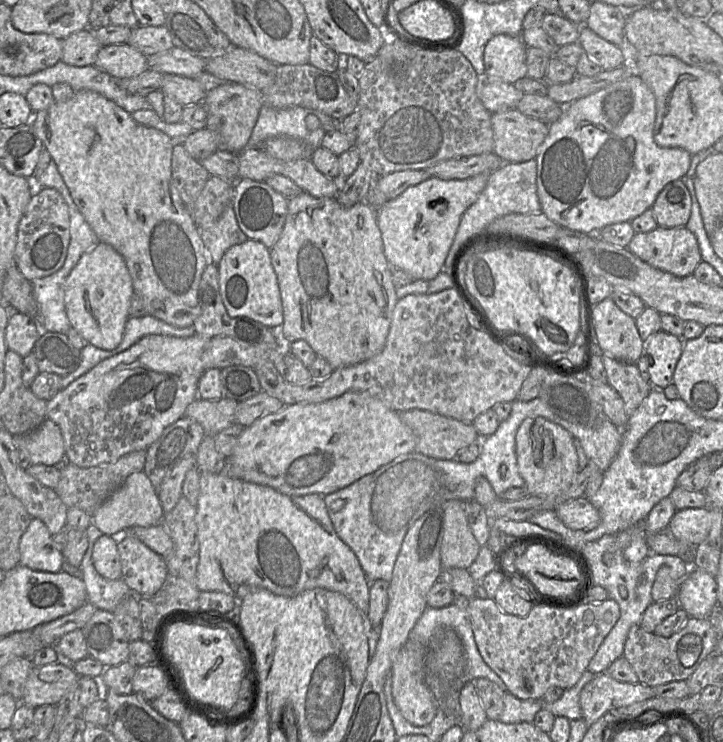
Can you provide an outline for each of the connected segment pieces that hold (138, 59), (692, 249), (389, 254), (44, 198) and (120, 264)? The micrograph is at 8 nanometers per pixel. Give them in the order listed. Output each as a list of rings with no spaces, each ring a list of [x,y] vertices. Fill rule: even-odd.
[[[127,43],[103,46],[94,66],[116,80],[135,77],[149,69],[147,56]]]
[[[656,227],[646,233],[636,233],[627,248],[647,264],[677,277],[692,275],[702,261],[696,236],[686,227]]]
[[[491,173],[467,179],[429,177],[376,209],[384,253],[391,267],[405,271],[415,280],[434,279],[444,268],[463,214],[485,189]]]
[[[41,188],[33,195],[18,224],[14,261],[28,280],[43,278],[57,272],[64,264],[70,242],[68,206],[54,188]]]
[[[101,242],[80,257],[64,283],[64,304],[71,327],[88,344],[103,350],[113,350],[121,343],[133,296],[132,279],[123,257]]]

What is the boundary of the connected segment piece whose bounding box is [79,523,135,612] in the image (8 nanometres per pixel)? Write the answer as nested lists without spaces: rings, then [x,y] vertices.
[[[92,523],[86,528],[86,533],[89,544],[79,569],[86,586],[87,601],[97,609],[113,612],[122,599],[135,594],[122,579],[105,579],[96,571],[92,562],[92,550],[95,541],[103,533]]]

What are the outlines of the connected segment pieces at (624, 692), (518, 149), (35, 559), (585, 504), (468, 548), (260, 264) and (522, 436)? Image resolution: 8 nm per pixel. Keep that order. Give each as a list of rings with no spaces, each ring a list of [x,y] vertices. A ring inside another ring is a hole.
[[[606,672],[595,674],[580,693],[582,719],[592,725],[608,711],[655,697],[652,687],[620,682]]]
[[[510,109],[492,114],[494,153],[504,163],[535,159],[548,135],[549,125]]]
[[[32,518],[19,543],[19,565],[36,571],[57,573],[61,571],[64,557],[55,546],[46,525]]]
[[[584,496],[560,504],[555,512],[559,519],[573,530],[593,530],[601,520],[599,511]]]
[[[450,500],[443,504],[444,534],[441,545],[441,565],[444,568],[468,569],[481,546],[473,535],[466,515],[466,502]]]
[[[248,239],[230,247],[217,267],[220,294],[230,317],[248,317],[269,328],[283,325],[281,292],[269,248],[260,241]]]
[[[544,417],[526,418],[516,434],[516,458],[519,473],[531,495],[547,496],[566,490],[579,471],[573,435]]]

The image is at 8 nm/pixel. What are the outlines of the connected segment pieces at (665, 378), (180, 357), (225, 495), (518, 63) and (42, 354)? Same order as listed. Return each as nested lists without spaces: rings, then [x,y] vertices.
[[[660,330],[645,341],[650,383],[653,387],[665,388],[673,383],[673,373],[682,354],[684,340]]]
[[[156,334],[144,336],[127,350],[104,359],[86,374],[76,379],[68,387],[60,390],[56,395],[48,400],[46,417],[56,423],[61,430],[65,447],[66,462],[83,468],[94,467],[101,464],[114,463],[120,457],[133,451],[146,450],[161,436],[166,427],[185,415],[187,406],[198,397],[198,382],[204,373],[201,356],[209,339],[211,338],[203,338],[199,335],[193,335],[187,338]]]
[[[200,472],[199,478],[200,493],[196,504],[195,516],[199,541],[199,562],[196,571],[196,584],[201,592],[224,592],[233,598],[243,599],[249,593],[257,589],[266,589],[276,595],[293,597],[306,590],[323,588],[345,595],[366,616],[369,608],[369,592],[371,582],[369,582],[363,572],[359,560],[353,550],[336,533],[322,495],[317,493],[287,495],[270,486],[244,481],[228,476],[225,473],[215,474],[210,472]]]
[[[496,35],[484,50],[484,67],[487,79],[499,79],[515,84],[527,77],[527,46],[521,36]]]
[[[42,331],[33,352],[40,373],[66,376],[76,370],[81,361],[81,351],[62,333]]]

